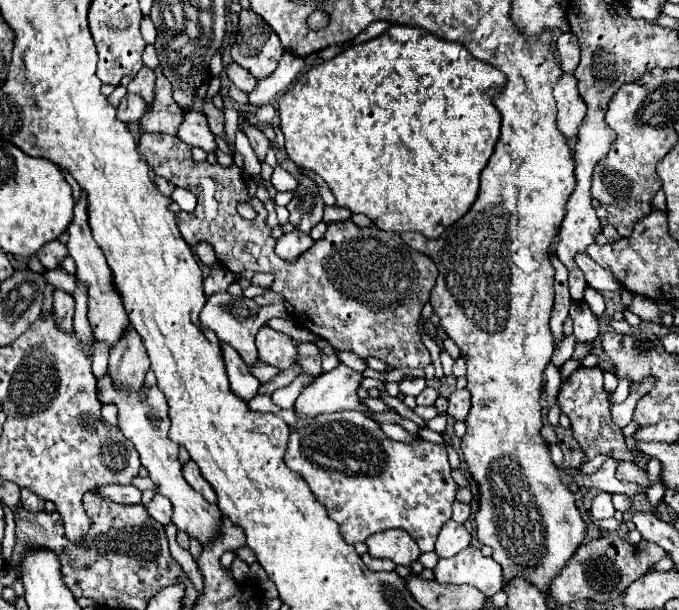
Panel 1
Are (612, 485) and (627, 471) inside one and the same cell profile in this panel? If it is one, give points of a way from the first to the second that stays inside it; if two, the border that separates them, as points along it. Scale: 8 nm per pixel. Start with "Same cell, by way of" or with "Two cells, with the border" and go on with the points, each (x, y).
Two cells, with the border (620, 461), (616, 467), (616, 477), (620, 481), (637, 483), (638, 485), (640, 485), (640, 487), (644, 488)

